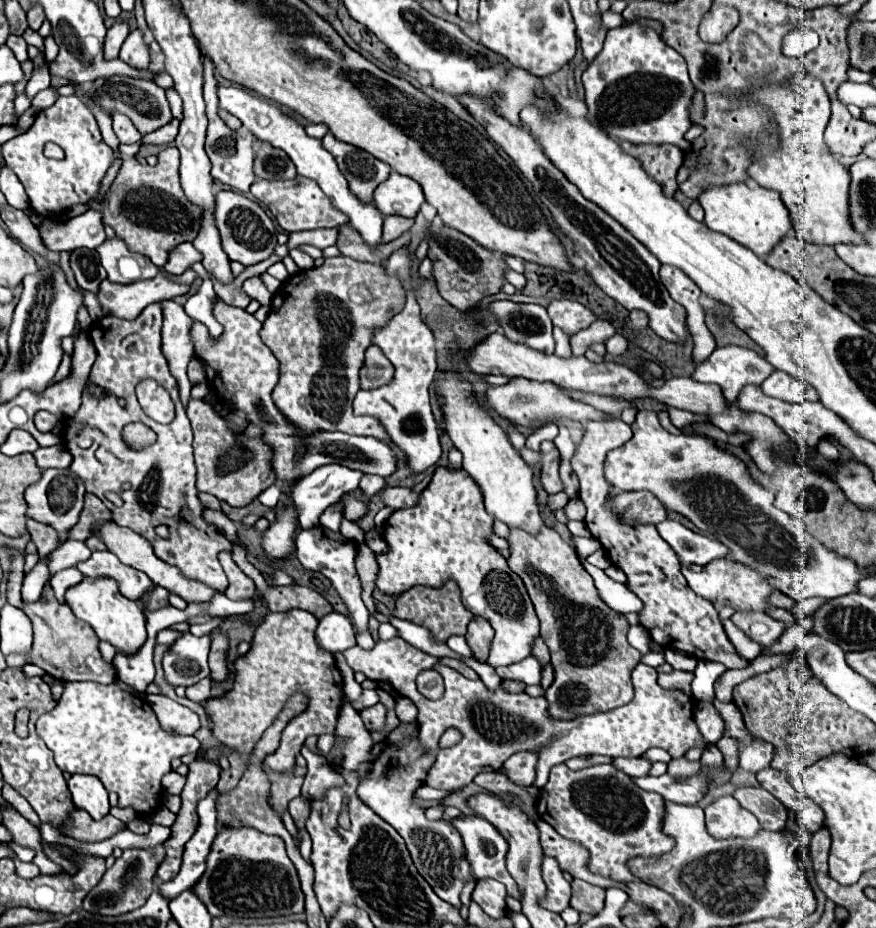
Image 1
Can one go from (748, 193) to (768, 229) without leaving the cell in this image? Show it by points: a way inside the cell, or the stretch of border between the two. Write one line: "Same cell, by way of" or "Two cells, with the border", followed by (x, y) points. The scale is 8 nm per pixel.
Same cell, by way of (756, 212)

